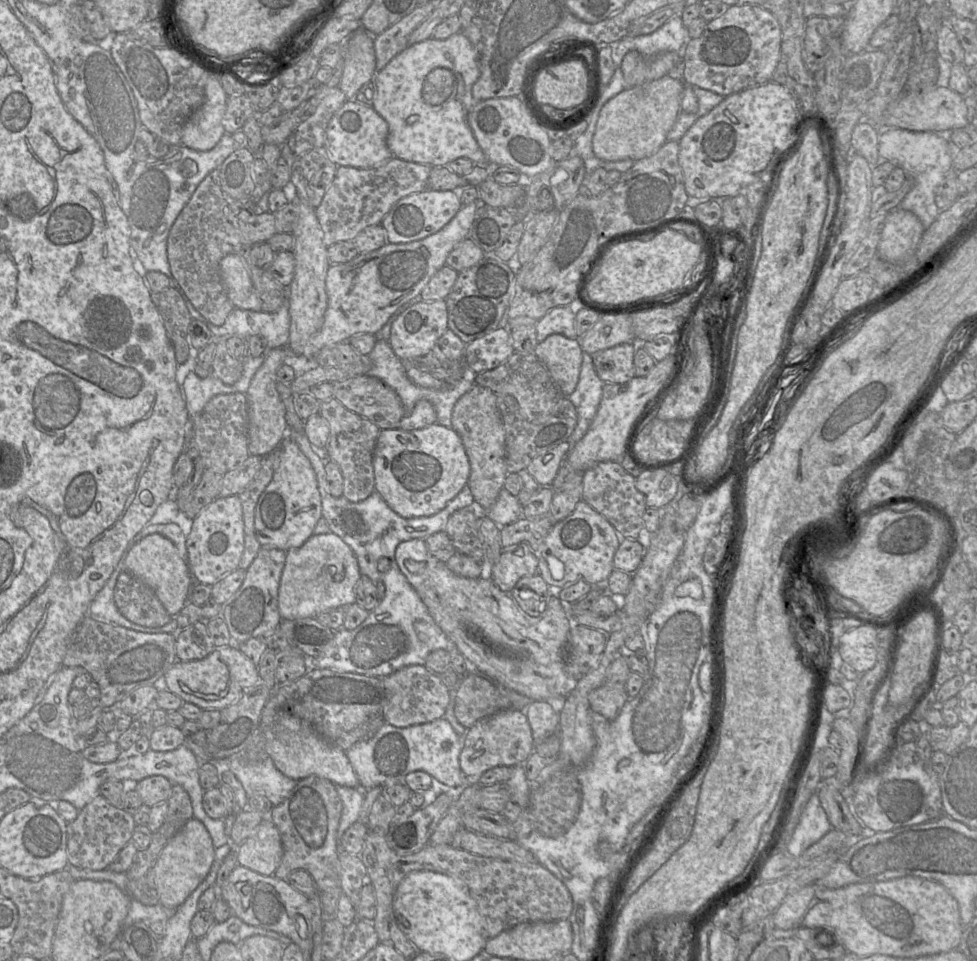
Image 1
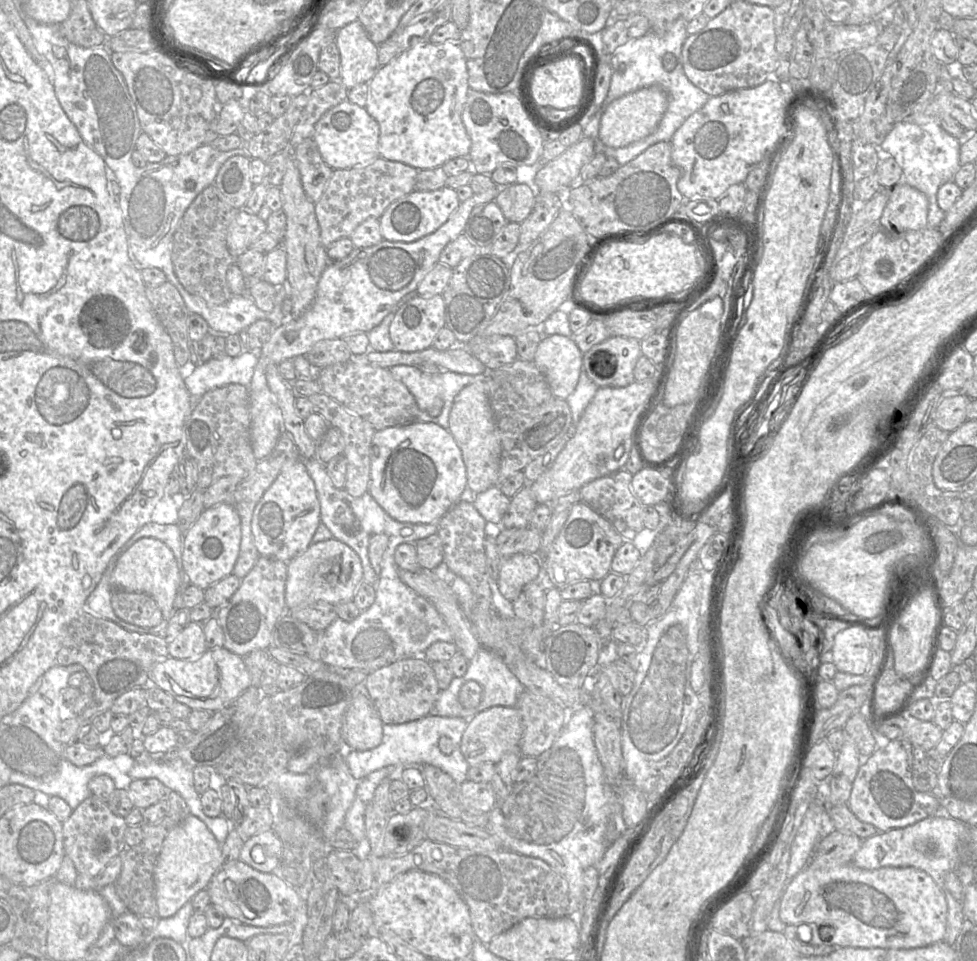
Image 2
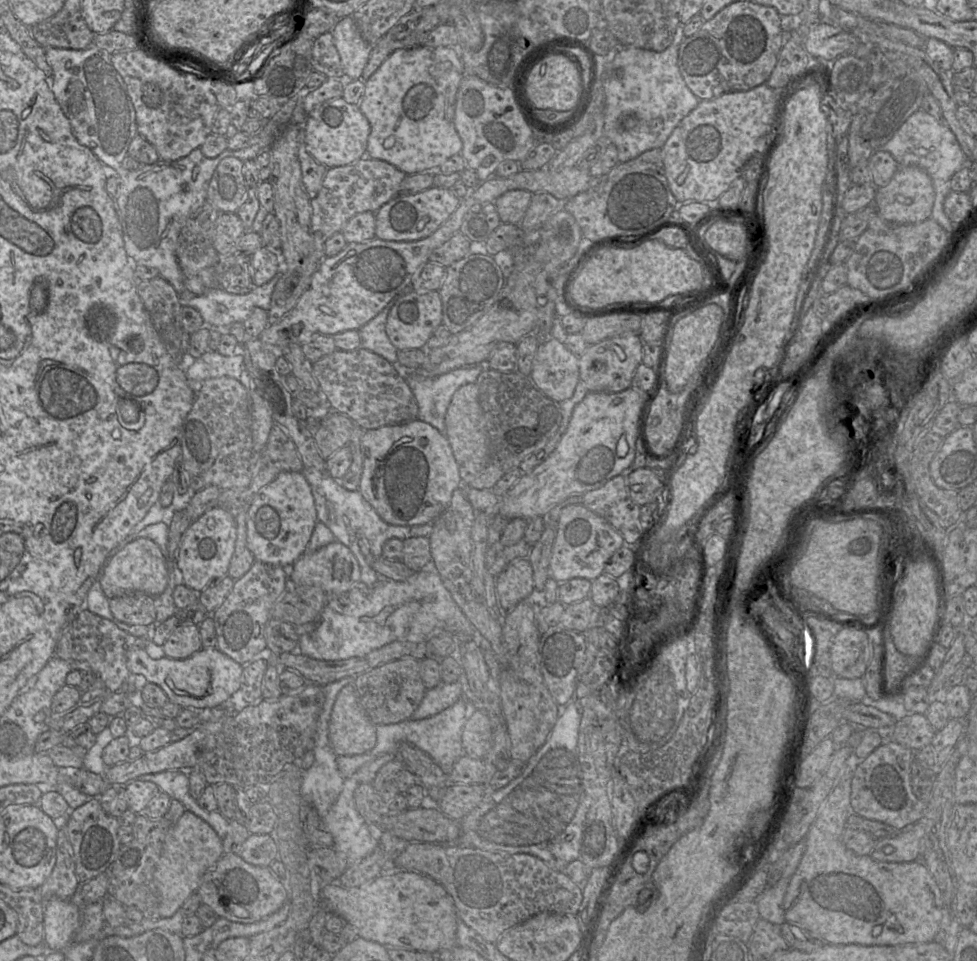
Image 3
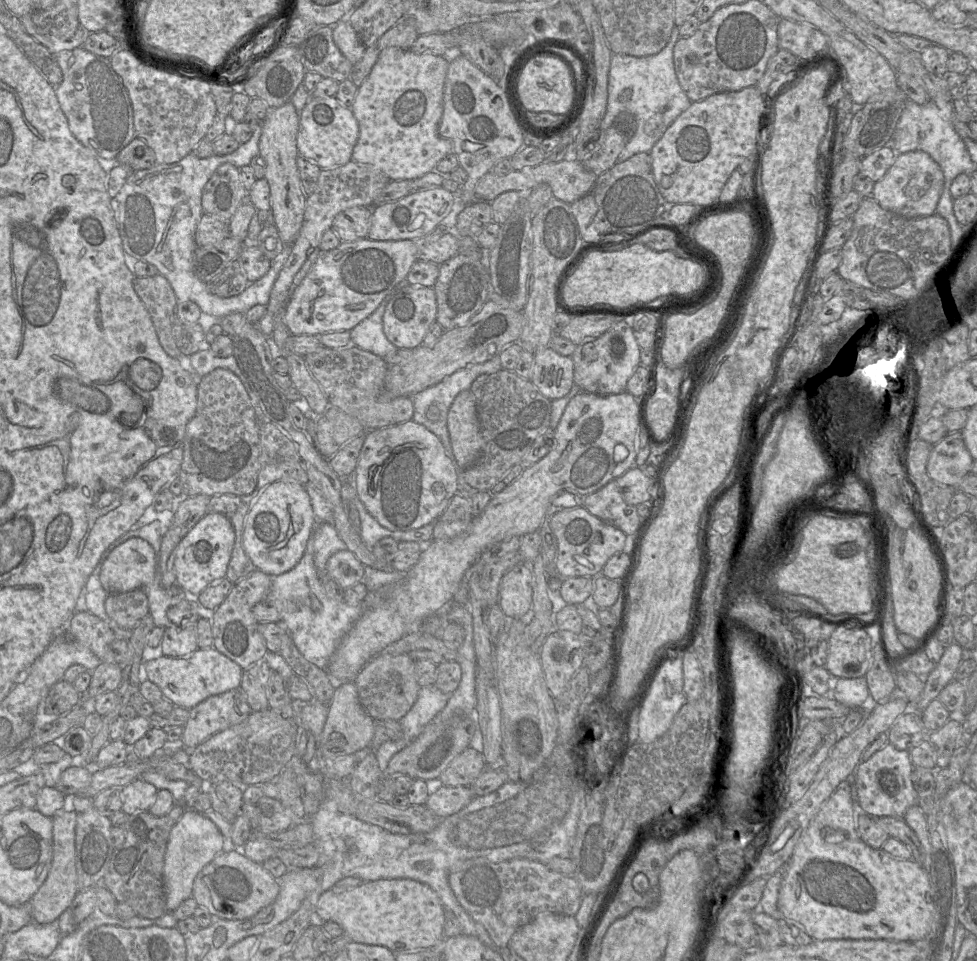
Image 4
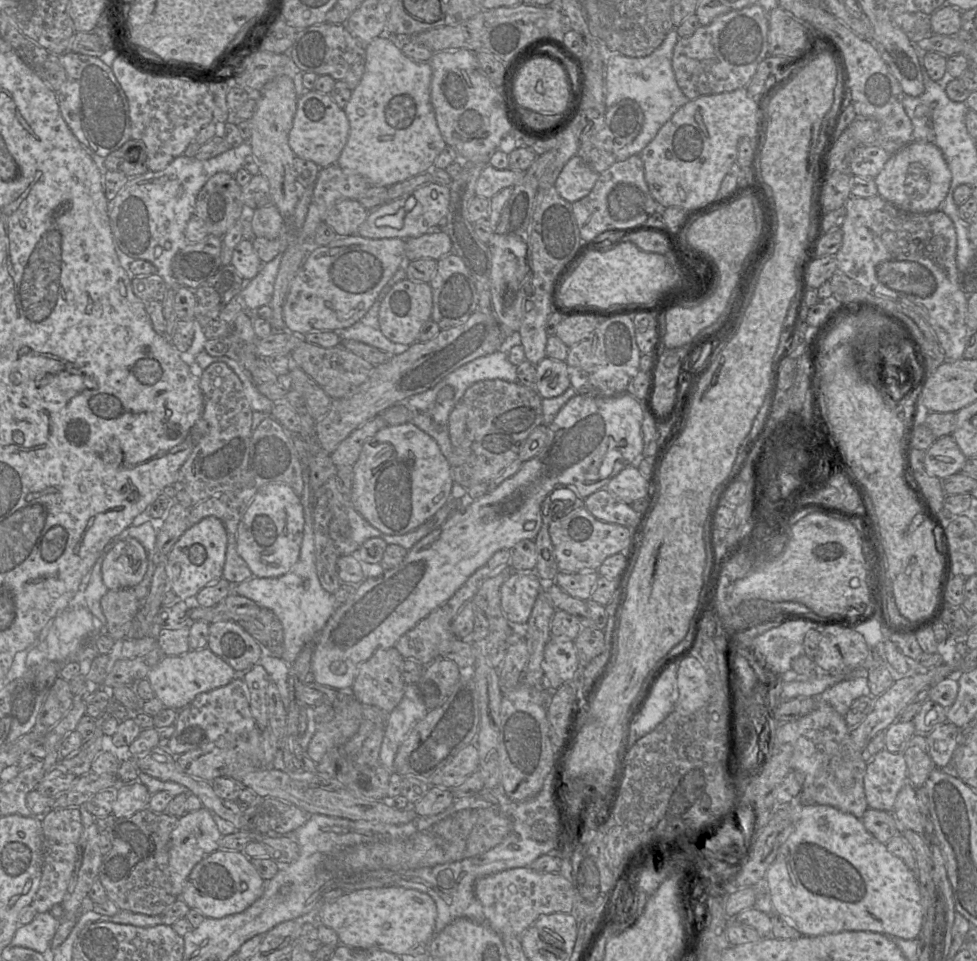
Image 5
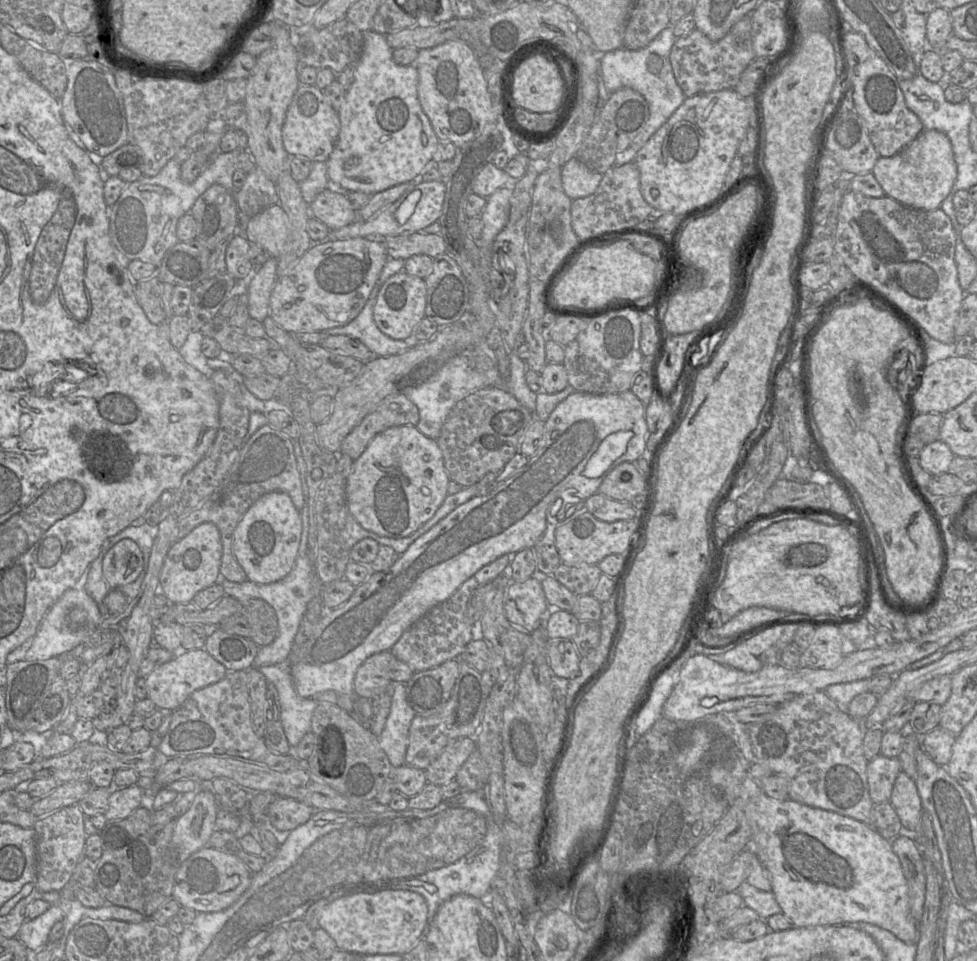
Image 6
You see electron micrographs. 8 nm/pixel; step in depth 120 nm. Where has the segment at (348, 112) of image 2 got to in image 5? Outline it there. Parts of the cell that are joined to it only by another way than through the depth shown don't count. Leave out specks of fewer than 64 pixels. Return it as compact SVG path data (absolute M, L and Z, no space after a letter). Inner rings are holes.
M315 89L306 91L298 98L293 126L289 133L289 145L295 156L314 162L320 168L337 164L337 161L348 140L350 124L344 109L340 108L330 94L318 92Z

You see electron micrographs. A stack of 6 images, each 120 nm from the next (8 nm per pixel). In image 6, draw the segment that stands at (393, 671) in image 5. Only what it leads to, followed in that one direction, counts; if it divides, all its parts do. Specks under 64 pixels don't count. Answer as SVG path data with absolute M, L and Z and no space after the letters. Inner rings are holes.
M382 651L367 658L357 669L354 678L354 695L369 700L392 691L391 662L397 659L391 651Z

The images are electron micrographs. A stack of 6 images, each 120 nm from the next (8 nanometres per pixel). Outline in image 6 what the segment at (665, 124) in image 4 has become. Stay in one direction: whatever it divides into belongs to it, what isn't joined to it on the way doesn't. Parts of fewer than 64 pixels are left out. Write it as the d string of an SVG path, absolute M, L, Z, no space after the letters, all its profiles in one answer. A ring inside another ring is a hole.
M669 26L661 31L649 45L642 49L629 50L621 47L606 52L601 58L601 77L603 81L604 96L610 95L620 88L629 87L645 98L649 108L649 118L645 123L644 128L635 137L628 148L616 156L615 166L634 162L637 152L686 99L685 94L675 79L670 62L670 52L675 40L676 37L673 33L673 27ZM652 54L657 54L663 60L663 67L659 74L653 74L647 68L647 59Z

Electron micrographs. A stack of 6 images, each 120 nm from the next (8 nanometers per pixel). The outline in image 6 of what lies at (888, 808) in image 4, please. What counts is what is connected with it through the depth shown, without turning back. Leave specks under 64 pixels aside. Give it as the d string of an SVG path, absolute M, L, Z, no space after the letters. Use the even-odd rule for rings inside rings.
M879 754L867 764L869 795L874 804L889 802L898 773L902 771L897 757Z

